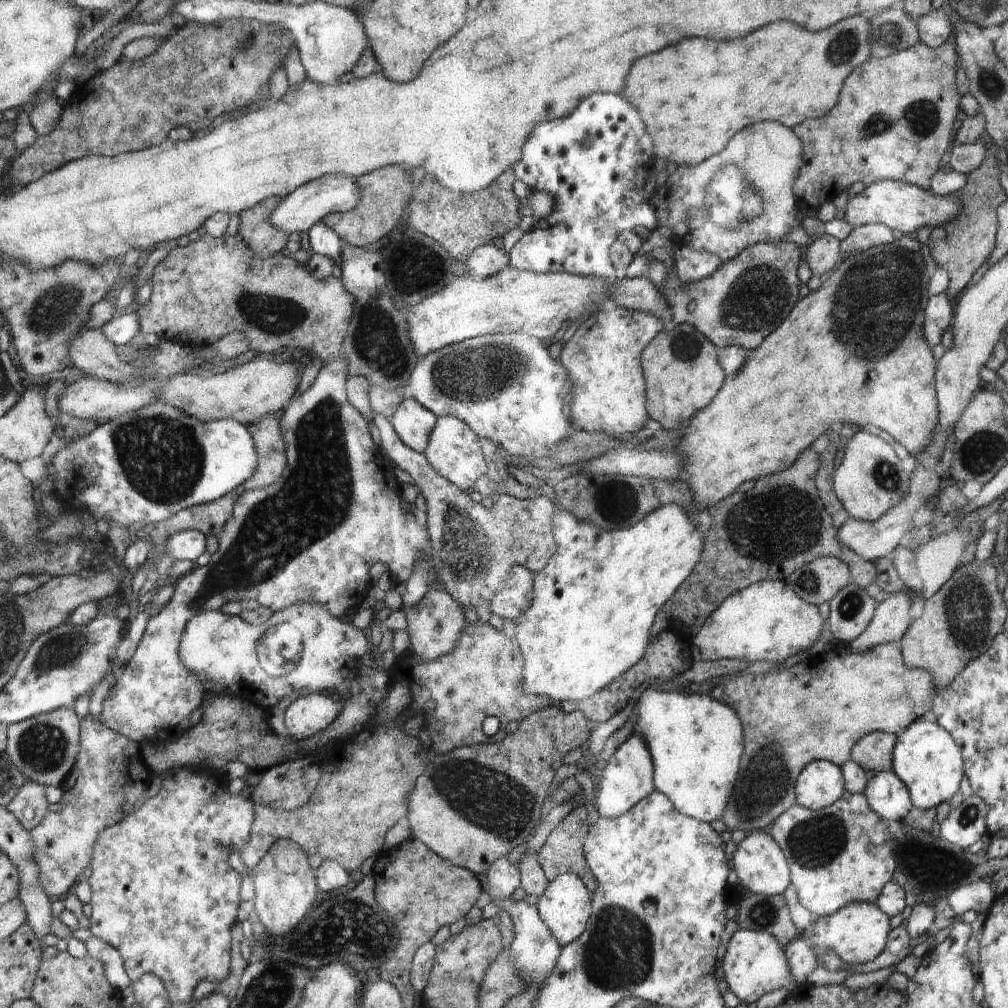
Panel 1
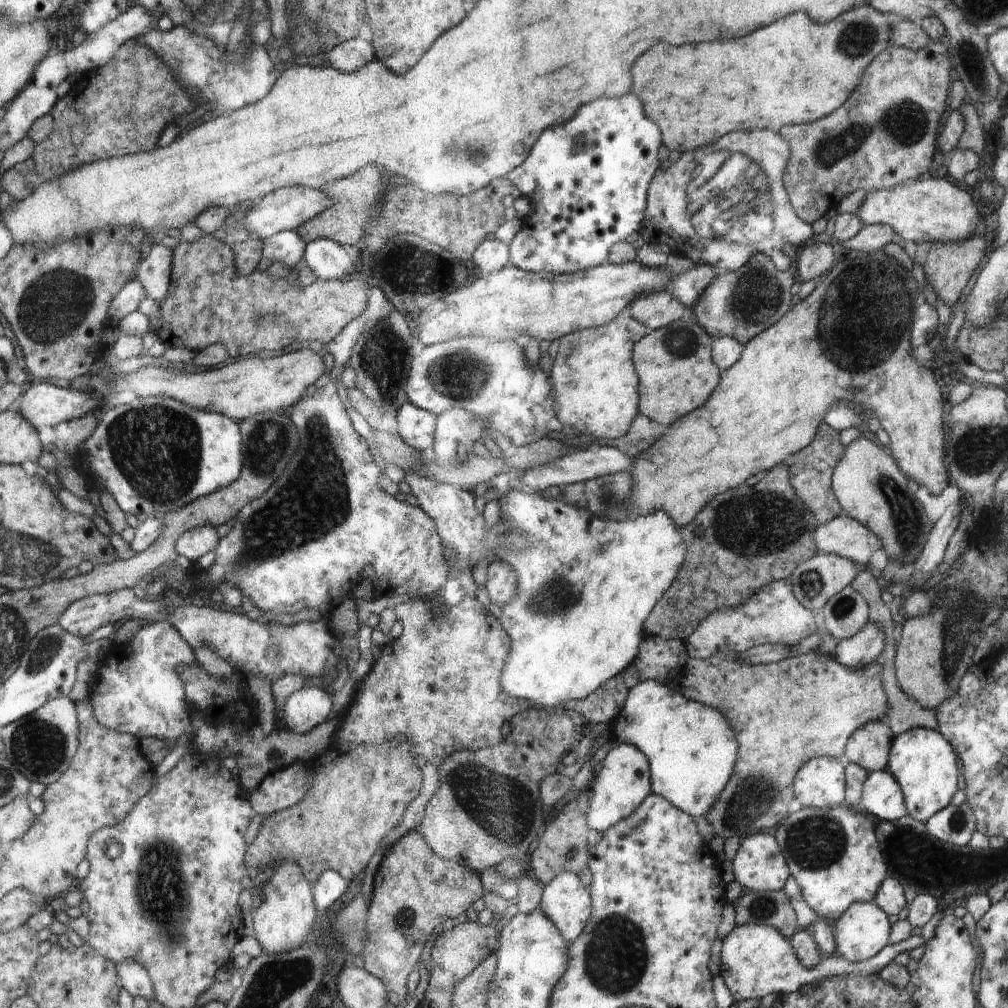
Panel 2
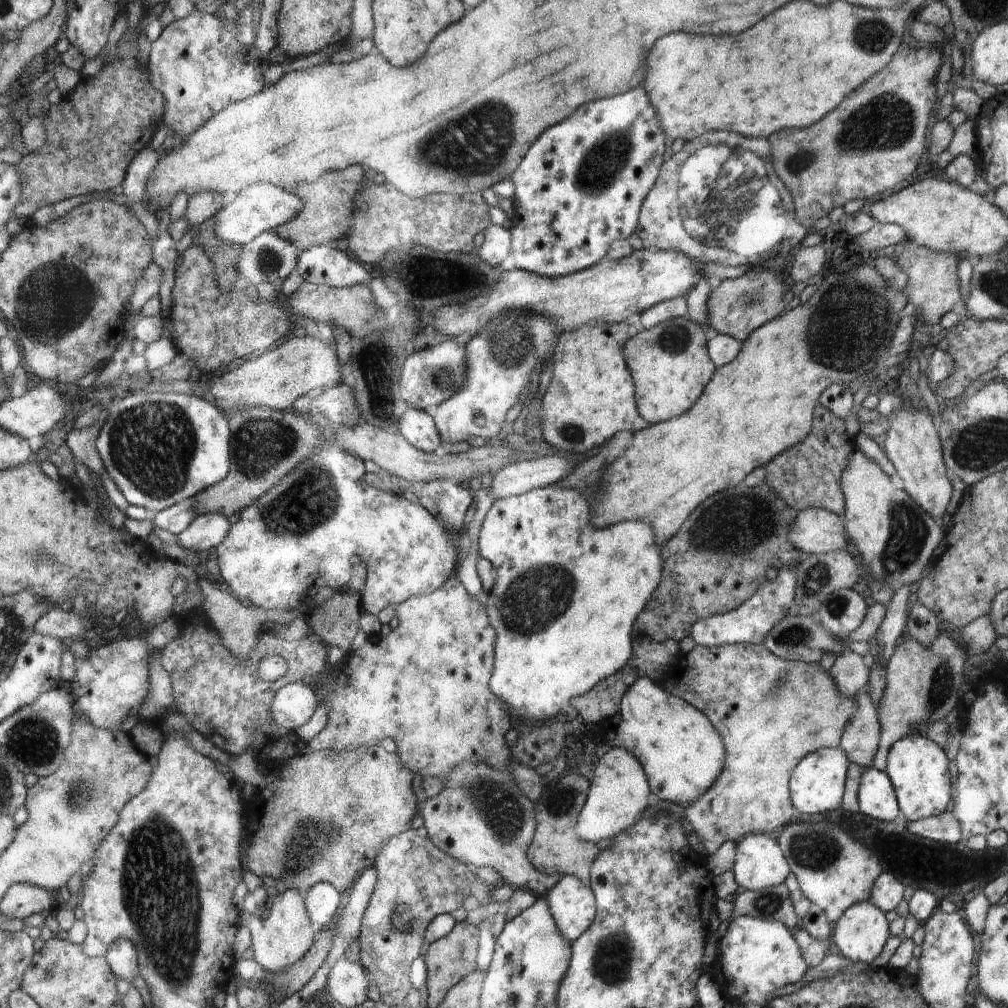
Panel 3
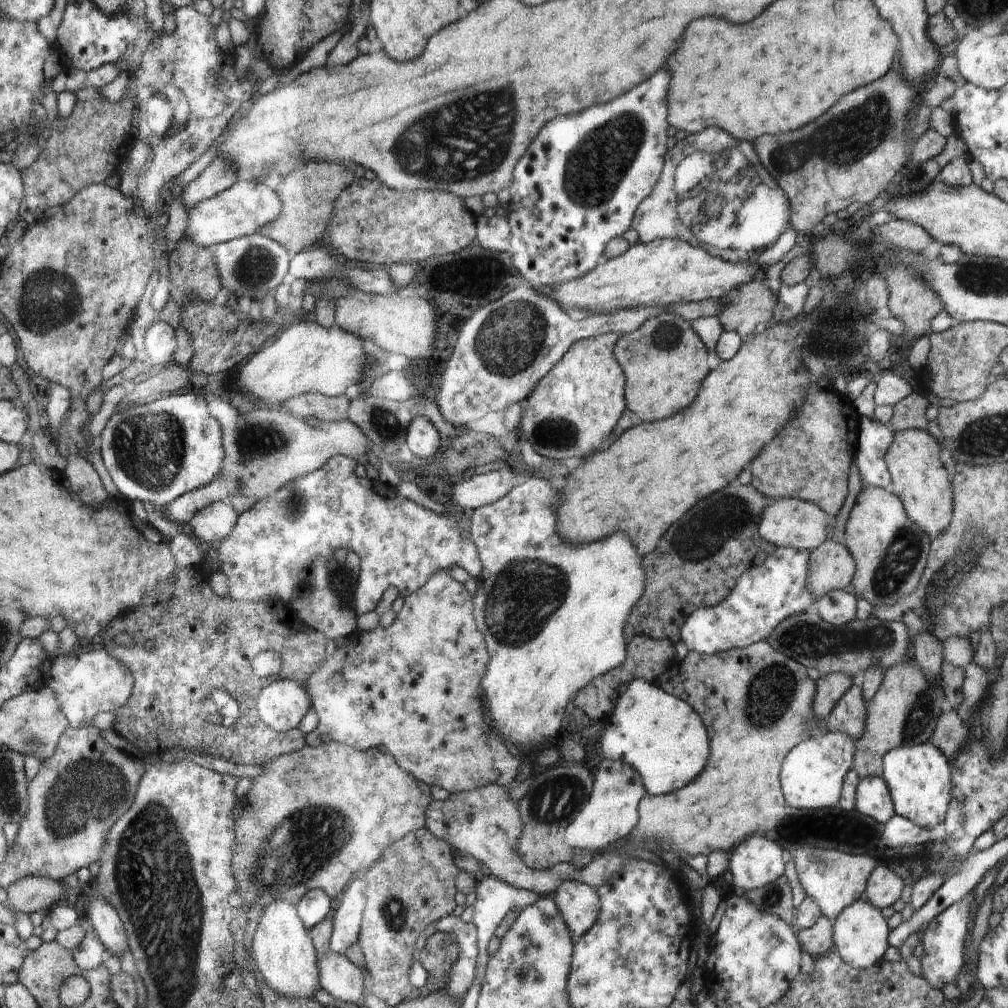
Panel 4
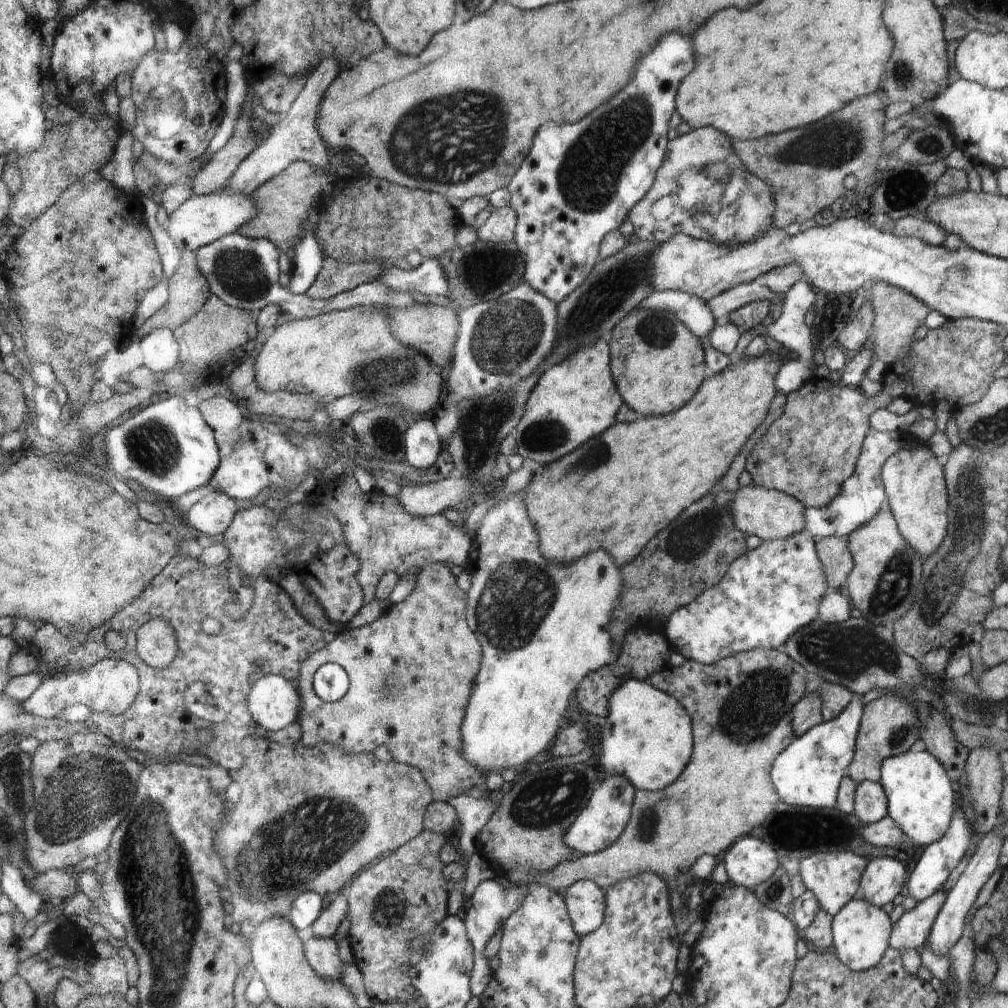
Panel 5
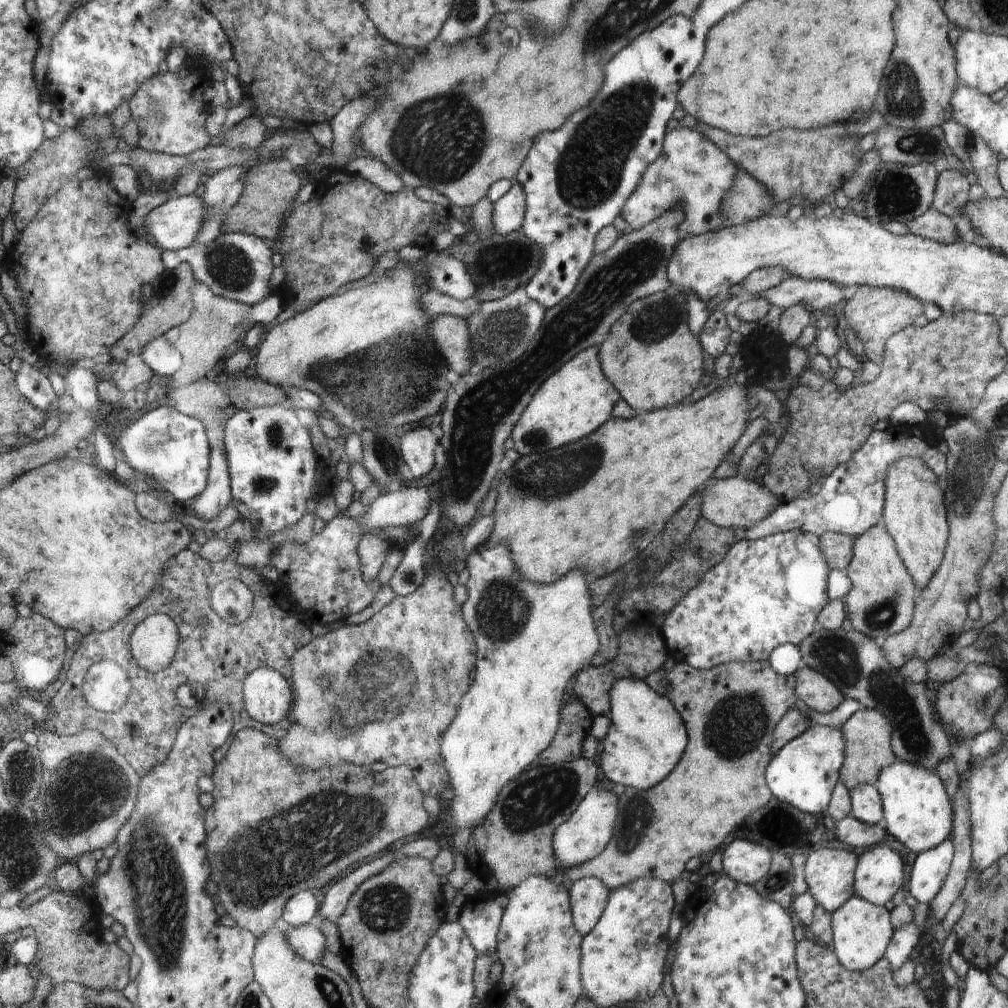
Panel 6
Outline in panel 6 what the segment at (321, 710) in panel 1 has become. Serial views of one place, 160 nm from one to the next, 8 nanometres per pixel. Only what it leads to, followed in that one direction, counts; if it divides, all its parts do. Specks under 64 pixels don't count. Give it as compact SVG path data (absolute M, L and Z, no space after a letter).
M270 667L253 670L244 682L244 701L249 715L273 725L286 719L292 706L292 690L282 675Z

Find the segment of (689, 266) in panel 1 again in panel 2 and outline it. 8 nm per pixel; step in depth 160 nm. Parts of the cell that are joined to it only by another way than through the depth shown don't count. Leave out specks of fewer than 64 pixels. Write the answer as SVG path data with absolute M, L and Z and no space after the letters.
M697 264L682 272L680 276L673 277L666 290L689 311L717 275L717 270L712 265Z

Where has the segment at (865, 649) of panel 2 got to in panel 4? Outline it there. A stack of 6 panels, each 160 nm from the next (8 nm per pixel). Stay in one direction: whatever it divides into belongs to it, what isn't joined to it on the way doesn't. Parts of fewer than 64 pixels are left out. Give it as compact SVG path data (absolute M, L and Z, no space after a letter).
M838 672L821 676L816 682L817 694L814 694L814 700L812 700L814 716L824 723L830 712L834 710L836 702L844 696L844 692L852 684L853 678L850 678L848 674Z

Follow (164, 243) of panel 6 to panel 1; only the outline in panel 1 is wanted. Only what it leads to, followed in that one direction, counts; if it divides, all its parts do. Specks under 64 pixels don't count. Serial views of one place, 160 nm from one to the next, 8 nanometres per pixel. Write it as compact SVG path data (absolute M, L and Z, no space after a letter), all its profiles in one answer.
M336 173L314 179L294 190L288 197L283 198L269 219L274 226L288 234L302 233L310 230L318 221L324 221L325 218L332 216L333 213L352 210L360 202L361 190L357 185L357 180L354 177Z

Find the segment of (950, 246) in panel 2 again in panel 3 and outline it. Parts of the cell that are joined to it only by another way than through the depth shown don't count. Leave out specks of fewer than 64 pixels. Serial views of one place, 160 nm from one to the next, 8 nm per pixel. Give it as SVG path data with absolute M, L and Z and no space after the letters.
M908 243L899 256L897 265L908 275L907 284L912 288L907 302L916 306L919 318L922 317L926 324L939 324L940 318L958 302L958 258L954 253L935 251Z

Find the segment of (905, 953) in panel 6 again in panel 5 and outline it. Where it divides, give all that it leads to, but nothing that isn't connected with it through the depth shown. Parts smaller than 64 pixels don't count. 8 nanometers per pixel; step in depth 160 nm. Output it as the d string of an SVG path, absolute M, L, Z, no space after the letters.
M938 890L919 902L898 919L892 926L892 936L890 936L890 948L894 950L904 950L904 948L918 948L922 946L930 934L935 918L938 916L948 891Z

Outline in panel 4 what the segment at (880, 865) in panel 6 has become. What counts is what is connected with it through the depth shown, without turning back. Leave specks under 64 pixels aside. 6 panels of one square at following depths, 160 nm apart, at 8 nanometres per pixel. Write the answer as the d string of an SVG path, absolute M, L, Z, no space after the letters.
M876 866L870 872L869 886L866 886L866 900L873 906L878 906L878 909L888 908L900 898L902 886L904 882L900 876L896 876L892 870L884 866Z

